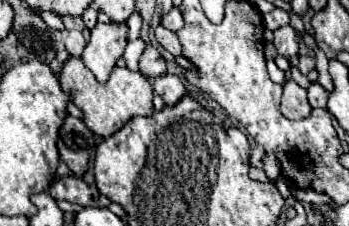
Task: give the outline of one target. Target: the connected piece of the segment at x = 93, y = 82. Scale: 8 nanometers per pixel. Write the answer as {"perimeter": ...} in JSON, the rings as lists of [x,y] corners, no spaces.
{"perimeter":[[[69,57],[59,73],[59,81],[63,89],[71,91],[73,103],[83,111],[85,125],[101,137],[111,137],[129,119],[137,115],[153,113],[153,87],[151,81],[141,71],[131,71],[127,67],[113,67],[107,83],[99,83],[95,75],[85,67],[81,57]]]}

